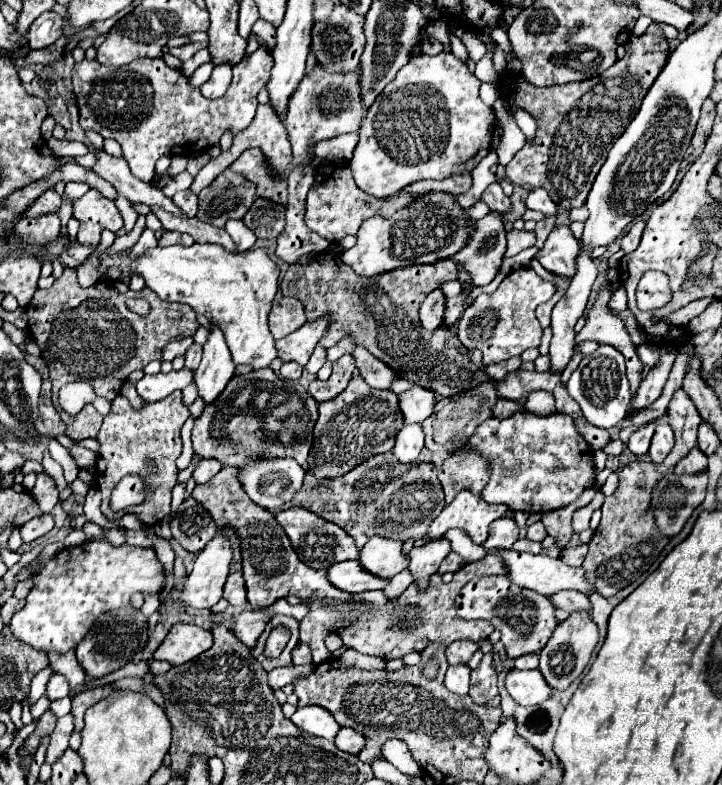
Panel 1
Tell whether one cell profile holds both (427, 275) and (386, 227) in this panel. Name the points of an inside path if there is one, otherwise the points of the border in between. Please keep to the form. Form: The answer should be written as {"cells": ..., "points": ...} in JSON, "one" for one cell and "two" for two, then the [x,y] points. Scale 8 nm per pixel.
{"cells":"two","points":[[348,266],[359,276],[375,277],[401,268],[415,267],[416,265],[433,265],[441,260],[452,259]]}

